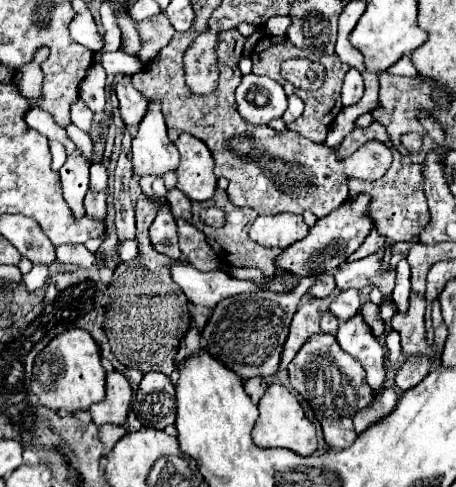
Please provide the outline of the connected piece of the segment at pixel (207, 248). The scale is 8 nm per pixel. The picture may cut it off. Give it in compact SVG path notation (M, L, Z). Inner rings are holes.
M178 218L178 234L180 234L180 250L184 258L198 270L216 270L220 268L218 256L212 246L206 242L206 236L196 230L192 224Z

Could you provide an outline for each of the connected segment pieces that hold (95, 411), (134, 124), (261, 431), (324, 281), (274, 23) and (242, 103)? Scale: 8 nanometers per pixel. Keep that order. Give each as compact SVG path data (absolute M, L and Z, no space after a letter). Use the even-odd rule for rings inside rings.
M118 370L108 372L108 384L106 384L106 398L100 404L92 404L90 414L96 426L100 424L124 424L128 406L132 400L132 388L126 380L126 376Z
M122 76L116 84L116 96L120 100L122 120L128 128L138 128L144 112L146 112L146 98L132 86L130 76Z
M270 384L268 390L264 392L262 400L258 402L260 418L256 420L254 426L254 442L260 448L288 448L300 456L310 456L318 448L318 438L316 438L316 426L312 420L306 418L304 408L300 406L298 398L284 388L282 384Z
M322 274L322 276L318 276L316 284L310 286L308 294L312 294L314 298L324 298L324 296L330 296L334 292L334 288L336 288L334 276L332 274Z
M273 16L265 24L265 31L271 36L284 36L291 24L291 18L287 16Z
M246 74L236 88L238 112L250 124L268 124L272 118L280 118L286 110L284 88L268 76Z

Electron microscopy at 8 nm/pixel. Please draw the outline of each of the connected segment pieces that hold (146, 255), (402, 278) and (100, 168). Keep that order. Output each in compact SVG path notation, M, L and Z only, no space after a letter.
M140 194L136 202L136 240L140 244L140 258L122 262L114 270L114 278L108 286L110 300L106 304L102 328L108 336L112 354L126 368L138 368L142 374L156 370L170 376L170 372L176 368L174 356L178 352L180 340L188 330L186 320L190 318L190 314L188 314L188 298L170 278L168 264L172 264L172 260L150 248L148 228L150 222L156 218L158 210L162 208L162 204L164 204L162 200L146 194Z
M405 258L398 262L395 271L396 284L392 299L397 306L398 312L404 313L408 309L411 293L410 266Z
M102 160L92 162L92 166L90 166L90 188L94 192L100 192L106 188L106 180L108 180L108 172L106 172Z

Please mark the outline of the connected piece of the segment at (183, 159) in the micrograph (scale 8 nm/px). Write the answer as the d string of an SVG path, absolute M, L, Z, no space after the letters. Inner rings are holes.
M180 134L174 142L180 152L178 164L178 188L196 202L206 202L214 196L216 176L214 176L214 158L206 144L190 134Z

